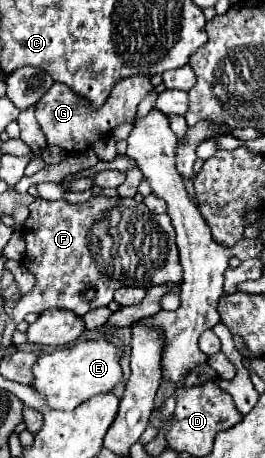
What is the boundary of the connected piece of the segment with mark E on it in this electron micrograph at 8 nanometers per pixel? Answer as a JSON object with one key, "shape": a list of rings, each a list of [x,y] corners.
{"shape":[[[105,338],[99,340],[77,340],[73,346],[59,348],[51,354],[39,356],[33,366],[33,388],[45,396],[51,408],[73,410],[81,402],[115,390],[123,378],[119,348]]]}

